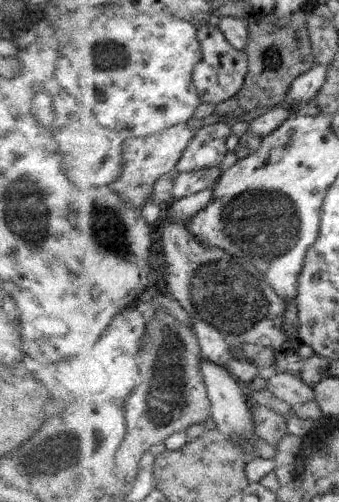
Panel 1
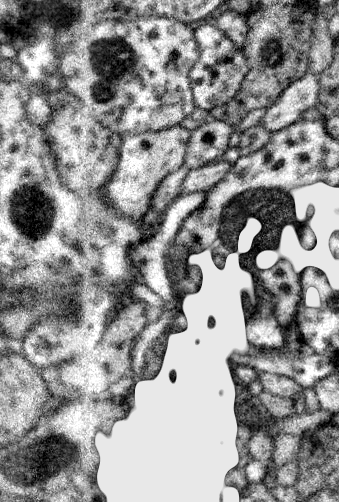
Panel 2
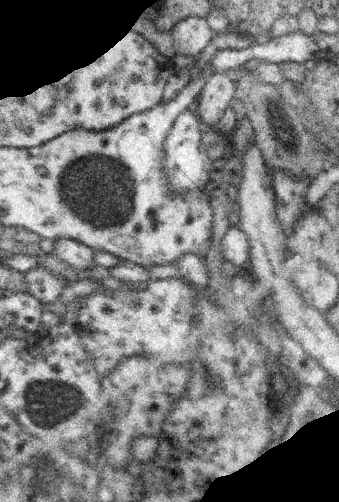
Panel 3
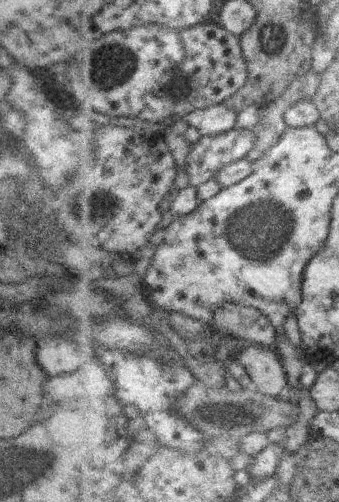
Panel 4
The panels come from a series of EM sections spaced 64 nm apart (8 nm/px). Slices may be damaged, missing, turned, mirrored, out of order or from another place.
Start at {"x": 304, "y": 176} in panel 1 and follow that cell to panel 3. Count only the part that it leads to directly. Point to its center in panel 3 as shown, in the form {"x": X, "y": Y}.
{"x": 108, "y": 187}

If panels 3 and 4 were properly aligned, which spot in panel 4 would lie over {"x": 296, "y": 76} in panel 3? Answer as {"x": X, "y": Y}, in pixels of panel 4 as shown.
{"x": 240, "y": 455}

